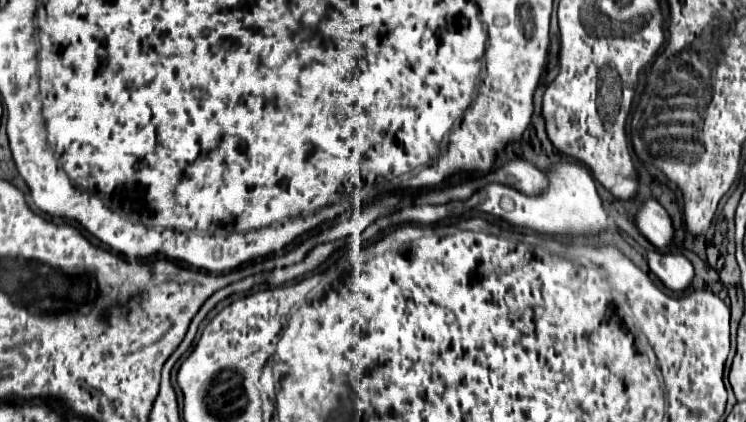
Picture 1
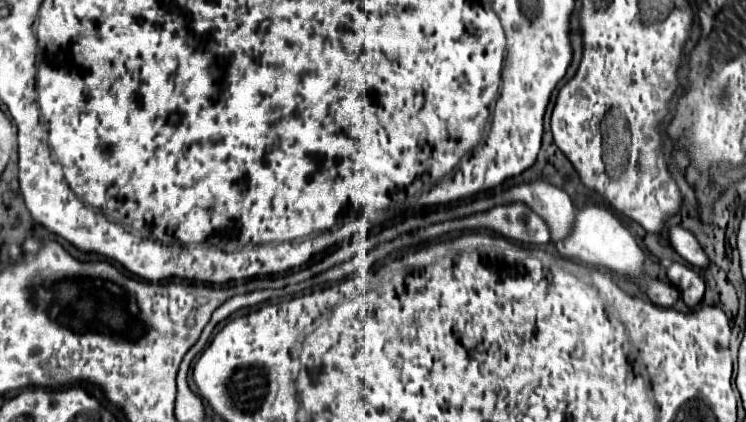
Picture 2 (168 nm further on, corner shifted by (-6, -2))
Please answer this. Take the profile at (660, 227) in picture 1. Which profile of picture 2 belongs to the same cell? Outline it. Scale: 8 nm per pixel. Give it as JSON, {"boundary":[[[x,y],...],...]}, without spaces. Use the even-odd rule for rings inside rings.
{"boundary":[[[671,227],[669,229],[669,243],[687,263],[691,263],[695,267],[707,267],[709,265],[707,255],[703,253],[701,245],[697,243],[697,239],[691,231],[687,231],[683,227]]]}

